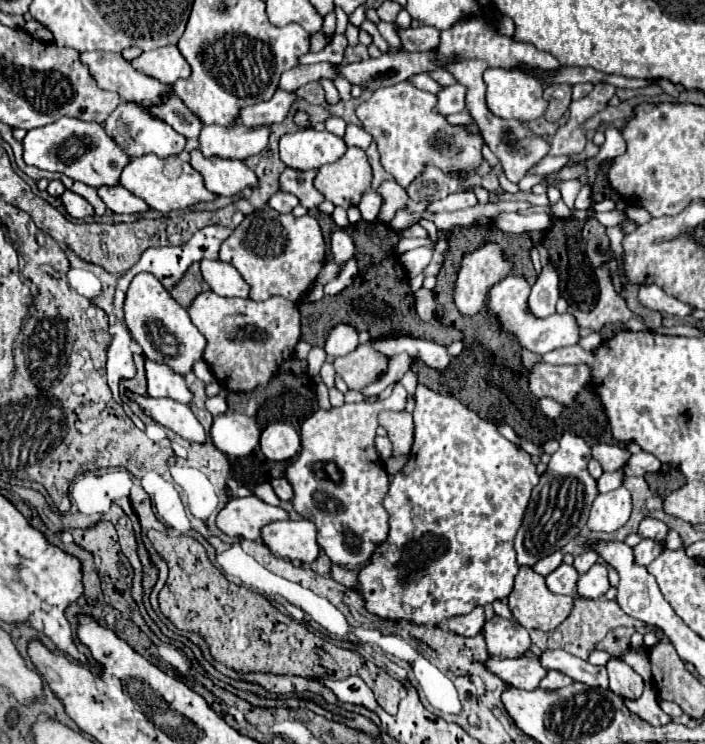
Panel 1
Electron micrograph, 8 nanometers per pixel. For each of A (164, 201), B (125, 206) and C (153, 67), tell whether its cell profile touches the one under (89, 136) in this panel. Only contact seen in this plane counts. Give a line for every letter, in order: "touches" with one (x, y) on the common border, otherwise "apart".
A: touches (122, 169)
B: touches (107, 185)
C: apart

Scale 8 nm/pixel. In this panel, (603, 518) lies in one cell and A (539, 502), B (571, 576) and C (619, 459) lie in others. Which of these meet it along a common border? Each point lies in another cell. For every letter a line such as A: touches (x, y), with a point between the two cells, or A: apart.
A: touches (589, 510)
B: apart
C: apart

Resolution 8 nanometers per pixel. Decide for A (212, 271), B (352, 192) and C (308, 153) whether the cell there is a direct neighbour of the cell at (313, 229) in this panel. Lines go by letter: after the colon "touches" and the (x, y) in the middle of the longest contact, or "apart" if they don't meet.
A: touches (238, 272)
B: apart
C: apart

